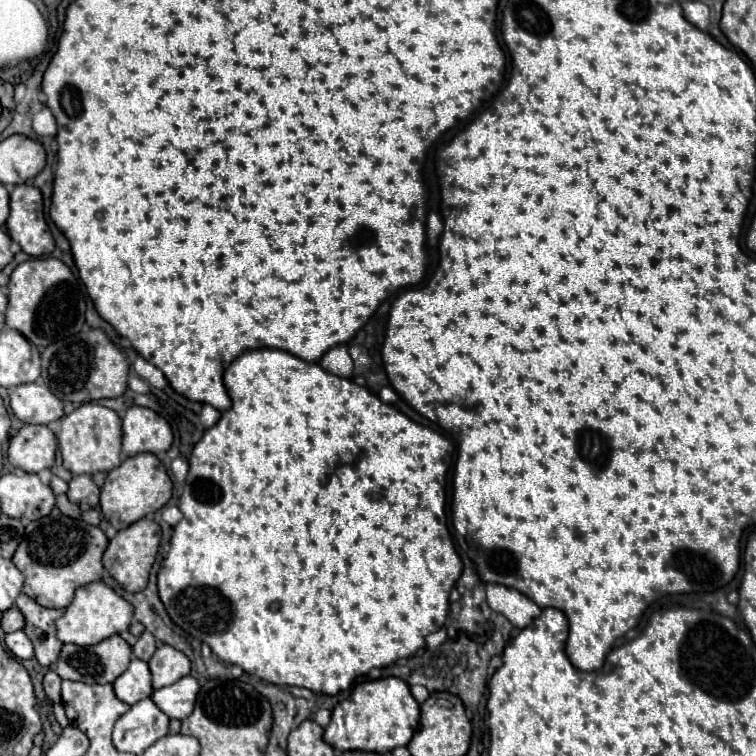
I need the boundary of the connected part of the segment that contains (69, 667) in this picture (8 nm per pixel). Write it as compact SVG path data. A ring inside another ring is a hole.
M112 635L112 637L108 637L96 645L90 645L90 647L64 645L62 653L54 665L54 671L62 679L82 681L88 685L106 685L106 683L114 683L128 669L130 655L132 655L132 647L120 635Z

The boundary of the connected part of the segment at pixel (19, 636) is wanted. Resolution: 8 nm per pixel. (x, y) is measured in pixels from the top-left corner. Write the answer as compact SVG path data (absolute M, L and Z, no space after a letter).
M14 631L6 635L6 645L8 649L18 657L18 659L32 659L34 651L32 651L32 641L28 639L28 635L24 635L24 631Z

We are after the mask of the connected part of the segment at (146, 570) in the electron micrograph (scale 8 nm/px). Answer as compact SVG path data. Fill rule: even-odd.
M140 519L132 525L128 525L126 529L120 529L116 533L114 539L110 539L110 545L108 549L104 551L104 557L102 557L102 563L104 563L104 569L126 589L126 591L142 591L146 585L148 585L148 575L150 575L150 569L156 561L156 555L158 555L158 545L160 545L160 537L162 537L162 531L160 531L160 525L152 519Z

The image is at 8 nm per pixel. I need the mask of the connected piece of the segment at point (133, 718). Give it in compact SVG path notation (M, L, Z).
M142 699L114 725L114 747L118 751L142 755L152 743L168 733L168 715L152 699Z

